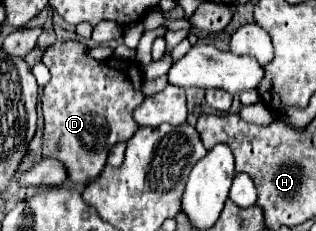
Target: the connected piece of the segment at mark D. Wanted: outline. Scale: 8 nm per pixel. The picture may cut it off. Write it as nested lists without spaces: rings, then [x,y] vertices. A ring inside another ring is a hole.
[[[62,40],[62,42],[48,46],[44,50],[42,64],[46,64],[52,74],[50,82],[44,86],[44,92],[42,92],[42,110],[44,110],[42,154],[64,162],[68,170],[68,178],[72,182],[90,182],[104,168],[108,150],[116,142],[126,142],[138,130],[138,124],[132,112],[146,98],[142,92],[142,84],[144,84],[142,68],[136,62],[120,60],[120,58],[94,60],[88,54],[88,46],[78,40]]]

